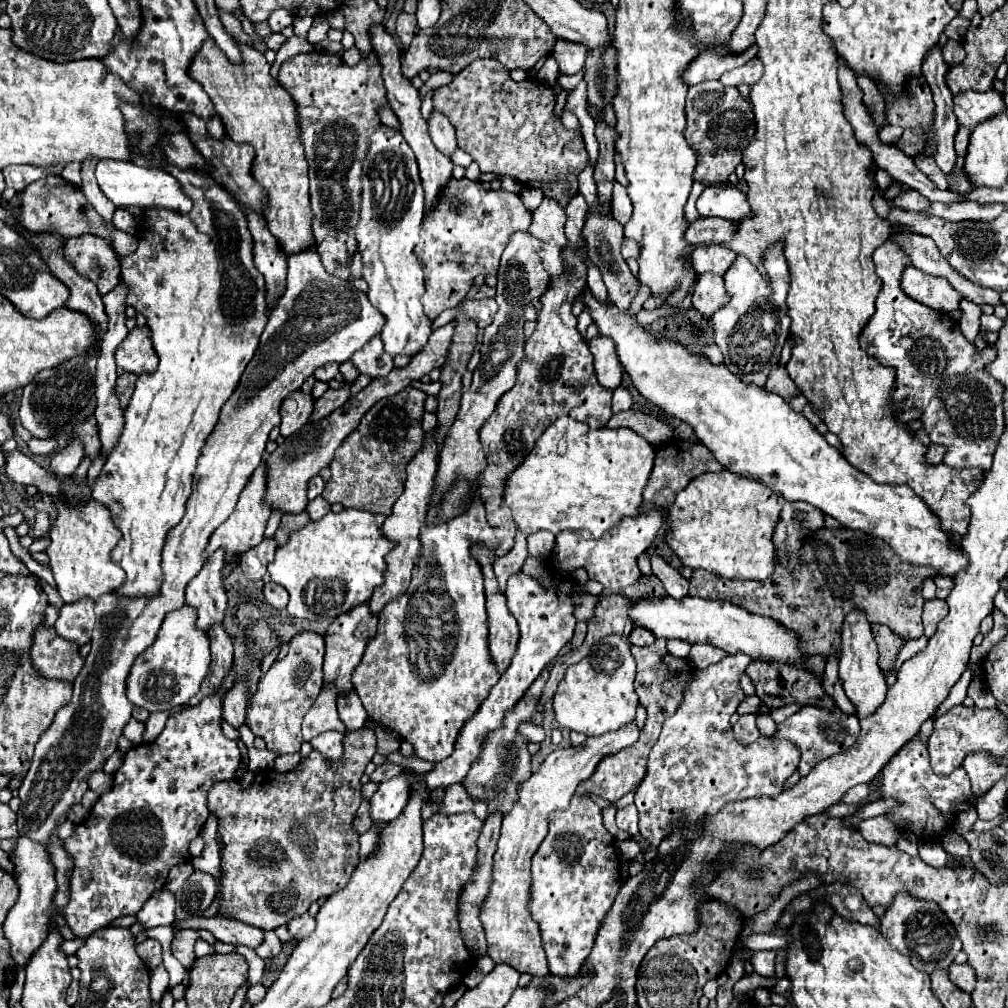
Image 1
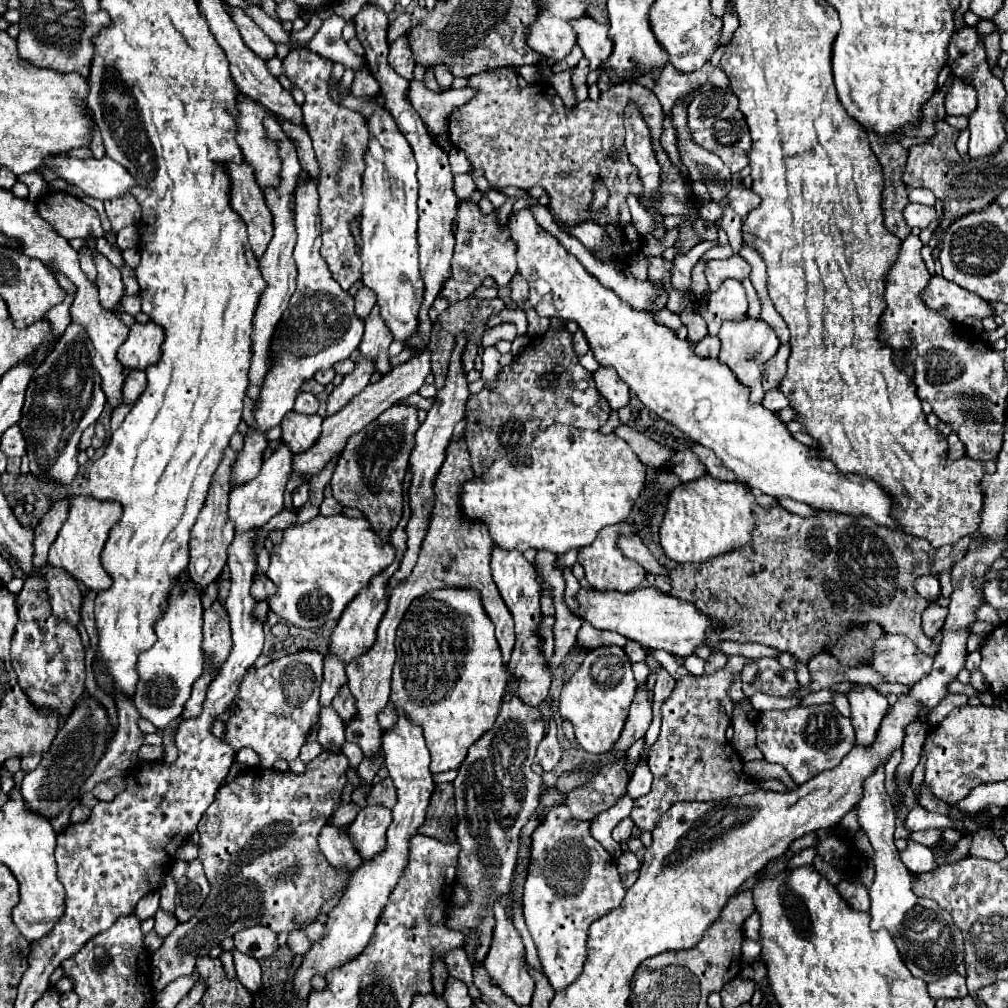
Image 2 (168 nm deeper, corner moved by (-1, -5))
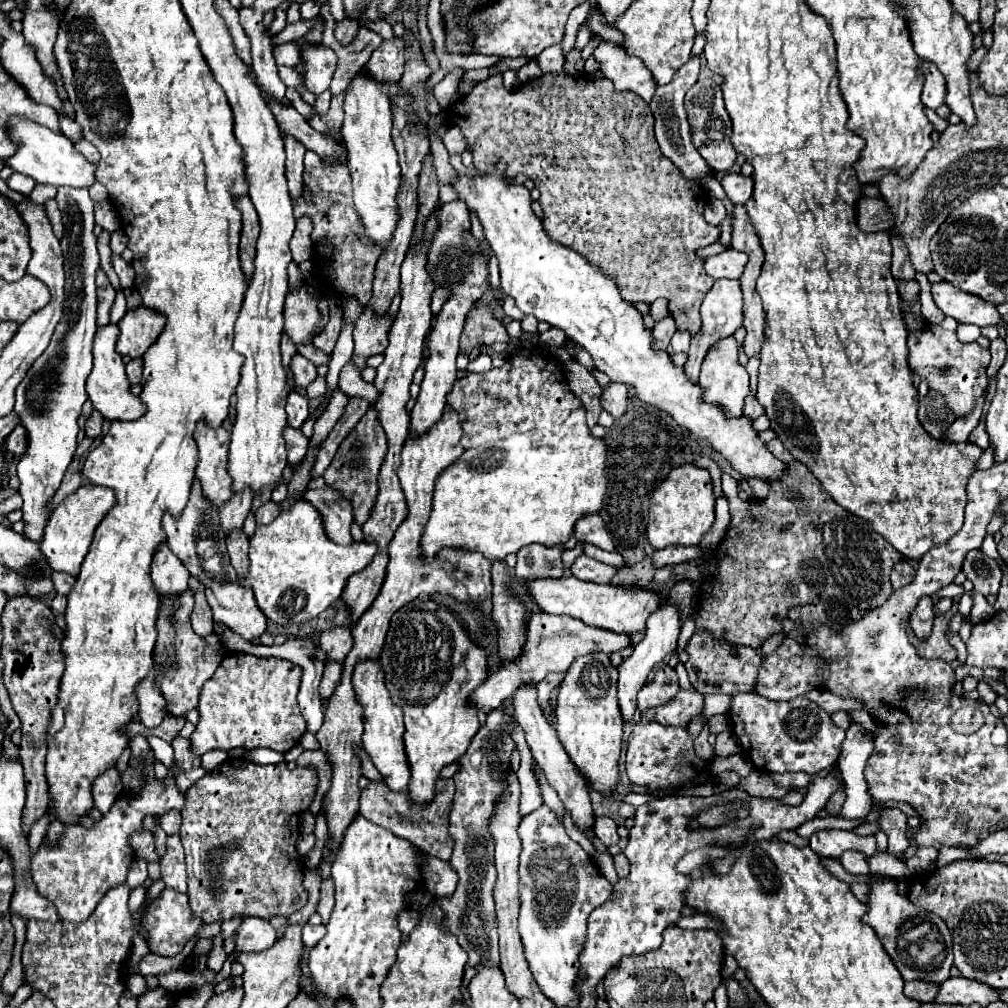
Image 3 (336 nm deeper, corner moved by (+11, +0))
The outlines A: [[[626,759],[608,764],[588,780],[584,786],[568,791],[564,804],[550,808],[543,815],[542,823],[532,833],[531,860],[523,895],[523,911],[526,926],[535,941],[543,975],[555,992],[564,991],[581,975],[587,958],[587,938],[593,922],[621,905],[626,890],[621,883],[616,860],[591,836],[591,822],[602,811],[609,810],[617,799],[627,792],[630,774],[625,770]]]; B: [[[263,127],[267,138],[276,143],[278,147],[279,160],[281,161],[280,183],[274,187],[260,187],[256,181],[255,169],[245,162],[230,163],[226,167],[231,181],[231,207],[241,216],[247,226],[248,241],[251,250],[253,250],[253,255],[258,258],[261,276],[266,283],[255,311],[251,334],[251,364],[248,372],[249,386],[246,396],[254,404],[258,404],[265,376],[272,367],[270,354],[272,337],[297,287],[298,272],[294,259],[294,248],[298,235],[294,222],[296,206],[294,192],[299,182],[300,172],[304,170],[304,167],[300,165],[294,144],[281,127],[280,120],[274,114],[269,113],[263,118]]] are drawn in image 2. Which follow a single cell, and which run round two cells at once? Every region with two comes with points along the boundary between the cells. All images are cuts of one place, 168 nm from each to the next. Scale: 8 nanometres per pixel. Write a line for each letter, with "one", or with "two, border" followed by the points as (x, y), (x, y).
A: two, border (564, 804), (577, 819), (589, 820)
B: two, border (262, 188), (264, 202), (272, 216), (273, 231), (264, 253), (258, 258)

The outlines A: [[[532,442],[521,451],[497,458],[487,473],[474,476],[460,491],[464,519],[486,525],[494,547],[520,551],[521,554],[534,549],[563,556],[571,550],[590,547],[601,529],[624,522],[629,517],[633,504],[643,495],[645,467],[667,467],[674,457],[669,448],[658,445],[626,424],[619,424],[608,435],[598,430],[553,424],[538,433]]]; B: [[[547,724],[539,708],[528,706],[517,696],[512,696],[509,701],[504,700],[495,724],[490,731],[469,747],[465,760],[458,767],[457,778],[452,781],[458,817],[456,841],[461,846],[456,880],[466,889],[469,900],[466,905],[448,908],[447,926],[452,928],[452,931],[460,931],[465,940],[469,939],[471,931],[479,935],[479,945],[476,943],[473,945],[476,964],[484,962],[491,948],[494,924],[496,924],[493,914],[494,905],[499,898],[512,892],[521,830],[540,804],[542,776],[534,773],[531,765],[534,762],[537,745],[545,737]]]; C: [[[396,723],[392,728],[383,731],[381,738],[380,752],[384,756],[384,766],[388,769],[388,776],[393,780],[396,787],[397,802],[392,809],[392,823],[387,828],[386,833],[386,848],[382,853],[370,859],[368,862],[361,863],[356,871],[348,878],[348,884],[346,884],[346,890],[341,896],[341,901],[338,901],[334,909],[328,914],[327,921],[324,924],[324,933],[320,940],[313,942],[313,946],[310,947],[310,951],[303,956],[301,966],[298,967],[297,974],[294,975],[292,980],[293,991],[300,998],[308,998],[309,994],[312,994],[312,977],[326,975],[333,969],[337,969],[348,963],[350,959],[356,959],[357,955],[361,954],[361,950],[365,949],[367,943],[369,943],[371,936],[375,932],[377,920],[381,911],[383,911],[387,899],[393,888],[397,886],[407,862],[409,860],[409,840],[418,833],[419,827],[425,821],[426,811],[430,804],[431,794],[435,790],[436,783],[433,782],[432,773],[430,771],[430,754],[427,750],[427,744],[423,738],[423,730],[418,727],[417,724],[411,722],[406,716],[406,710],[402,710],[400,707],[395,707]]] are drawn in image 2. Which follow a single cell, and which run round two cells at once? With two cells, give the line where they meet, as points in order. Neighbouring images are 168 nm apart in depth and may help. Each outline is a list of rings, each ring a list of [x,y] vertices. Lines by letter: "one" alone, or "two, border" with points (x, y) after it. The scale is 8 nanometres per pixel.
A: two, border (611, 432), (622, 438), (645, 466)
B: one
C: one

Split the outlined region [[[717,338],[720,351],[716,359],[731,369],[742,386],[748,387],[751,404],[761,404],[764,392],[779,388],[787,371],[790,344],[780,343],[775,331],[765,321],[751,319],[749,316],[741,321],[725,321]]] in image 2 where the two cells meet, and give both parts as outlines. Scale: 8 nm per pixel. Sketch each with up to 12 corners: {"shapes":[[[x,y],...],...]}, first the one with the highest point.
{"shapes":[[[765,321],[723,322],[716,359],[761,404],[764,364],[780,345]],[[780,343],[764,364],[764,392],[778,389],[789,360],[790,344]]]}

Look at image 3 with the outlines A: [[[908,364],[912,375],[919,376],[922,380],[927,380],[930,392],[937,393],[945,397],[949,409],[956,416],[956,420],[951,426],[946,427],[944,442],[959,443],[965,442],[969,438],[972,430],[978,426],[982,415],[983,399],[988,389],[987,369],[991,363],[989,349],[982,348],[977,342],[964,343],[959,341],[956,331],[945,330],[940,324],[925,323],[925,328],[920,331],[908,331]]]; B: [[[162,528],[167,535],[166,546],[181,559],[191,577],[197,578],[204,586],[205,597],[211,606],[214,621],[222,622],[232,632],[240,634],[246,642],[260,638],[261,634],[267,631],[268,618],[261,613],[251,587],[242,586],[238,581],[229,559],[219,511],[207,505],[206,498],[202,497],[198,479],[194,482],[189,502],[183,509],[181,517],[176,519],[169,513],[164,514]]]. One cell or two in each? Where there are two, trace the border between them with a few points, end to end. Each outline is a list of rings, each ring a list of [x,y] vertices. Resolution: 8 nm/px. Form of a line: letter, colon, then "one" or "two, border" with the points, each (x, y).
A: two, border (982, 400), (970, 413), (956, 419)
B: one

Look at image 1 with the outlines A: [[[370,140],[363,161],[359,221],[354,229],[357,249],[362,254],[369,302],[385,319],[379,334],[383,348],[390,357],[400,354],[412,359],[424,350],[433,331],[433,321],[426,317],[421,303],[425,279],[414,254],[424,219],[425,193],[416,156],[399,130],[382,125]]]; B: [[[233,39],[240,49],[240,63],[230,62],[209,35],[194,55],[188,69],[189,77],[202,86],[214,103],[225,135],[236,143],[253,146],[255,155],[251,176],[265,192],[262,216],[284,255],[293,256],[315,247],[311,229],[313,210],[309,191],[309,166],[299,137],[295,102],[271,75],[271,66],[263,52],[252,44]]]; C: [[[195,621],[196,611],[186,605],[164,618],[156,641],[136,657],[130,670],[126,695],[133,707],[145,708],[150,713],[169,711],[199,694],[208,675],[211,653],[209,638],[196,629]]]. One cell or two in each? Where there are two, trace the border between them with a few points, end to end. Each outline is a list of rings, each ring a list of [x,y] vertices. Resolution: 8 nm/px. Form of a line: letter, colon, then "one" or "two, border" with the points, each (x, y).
A: one
B: one
C: one

